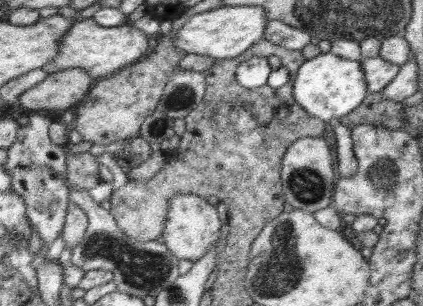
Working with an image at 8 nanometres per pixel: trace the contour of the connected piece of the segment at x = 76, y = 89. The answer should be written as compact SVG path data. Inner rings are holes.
M70 68L50 73L40 84L28 88L18 96L18 103L27 112L37 110L74 109L86 96L96 80L82 68Z

